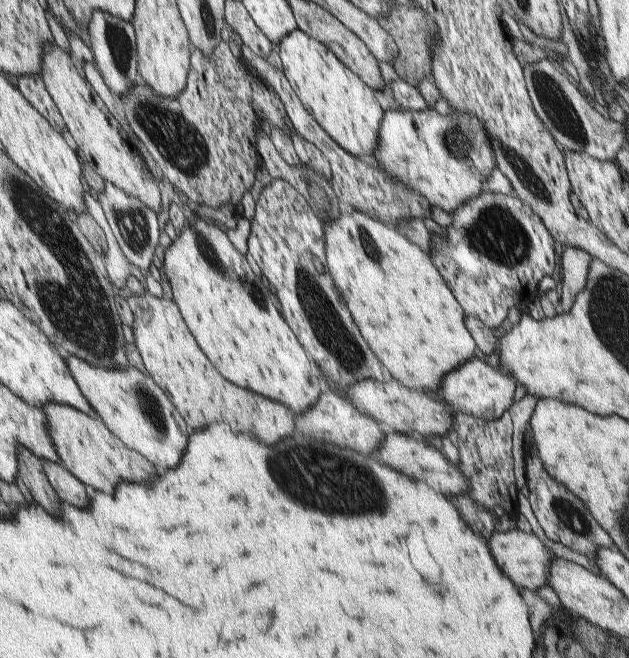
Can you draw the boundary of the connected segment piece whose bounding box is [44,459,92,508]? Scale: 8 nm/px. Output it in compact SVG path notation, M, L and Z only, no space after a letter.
M46 459L44 464L50 482L52 482L63 501L78 508L88 508L90 506L92 503L90 487L82 482L81 478L74 476L73 471L63 463Z

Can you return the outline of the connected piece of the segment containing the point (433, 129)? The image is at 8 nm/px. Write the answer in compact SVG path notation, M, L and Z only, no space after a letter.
M436 109L430 110L388 110L380 128L380 144L372 159L382 172L390 178L398 178L406 188L422 194L434 208L453 213L471 198L478 196L486 186L490 174L498 170L494 140L480 124L474 114L451 111L448 116L440 115Z

